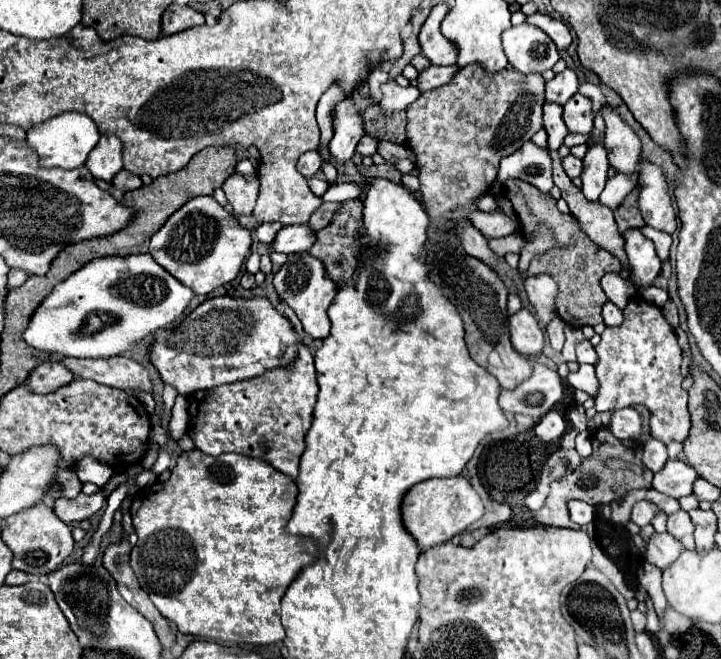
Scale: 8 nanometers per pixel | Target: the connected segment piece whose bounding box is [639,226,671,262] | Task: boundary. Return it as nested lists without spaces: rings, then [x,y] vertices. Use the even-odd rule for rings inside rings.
[[[644,226],[639,230],[641,230],[641,232],[645,236],[647,236],[647,238],[651,238],[651,240],[653,240],[659,258],[663,260],[663,262],[665,262],[665,260],[669,258],[669,246],[671,246],[671,236],[669,236],[669,234],[663,234],[663,232],[657,232],[657,230],[649,228],[649,226]]]

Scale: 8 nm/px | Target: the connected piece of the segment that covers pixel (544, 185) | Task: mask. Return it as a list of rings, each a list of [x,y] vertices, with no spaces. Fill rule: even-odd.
[[[531,140],[525,142],[515,154],[509,154],[501,160],[497,180],[503,184],[509,178],[525,180],[537,186],[541,192],[549,192],[553,188],[549,150],[533,144]]]

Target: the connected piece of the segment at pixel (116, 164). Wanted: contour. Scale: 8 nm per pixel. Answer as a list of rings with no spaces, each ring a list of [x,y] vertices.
[[[101,134],[101,140],[91,150],[85,166],[95,178],[111,182],[113,176],[123,170],[121,160],[121,140],[115,134]]]

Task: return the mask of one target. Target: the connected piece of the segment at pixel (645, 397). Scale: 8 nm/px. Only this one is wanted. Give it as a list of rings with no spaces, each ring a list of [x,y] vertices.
[[[631,300],[625,310],[621,326],[607,326],[601,342],[595,346],[599,354],[597,378],[599,394],[595,396],[595,410],[621,410],[627,406],[647,406],[651,412],[651,434],[669,444],[671,440],[683,442],[689,434],[687,392],[681,388],[681,348],[677,334],[663,318],[661,308],[647,300]]]

